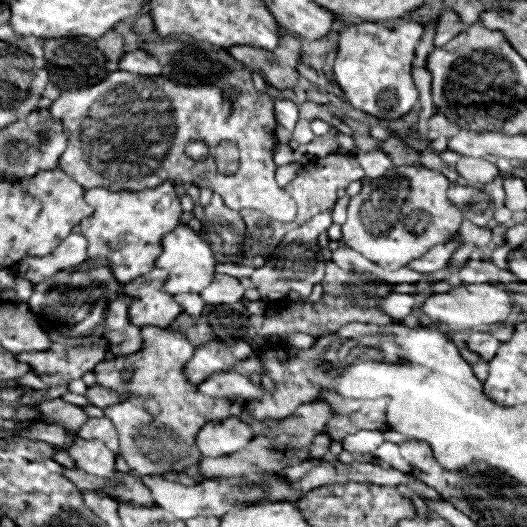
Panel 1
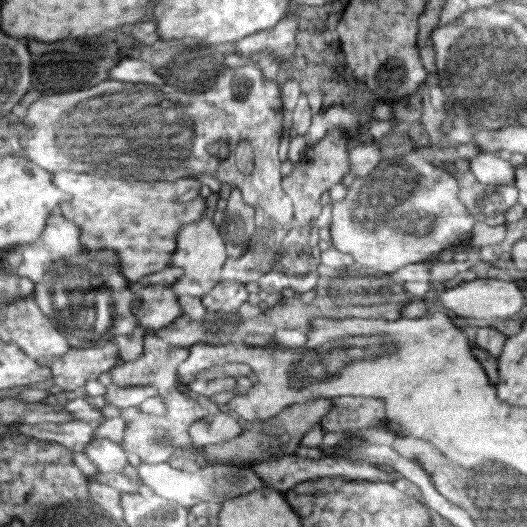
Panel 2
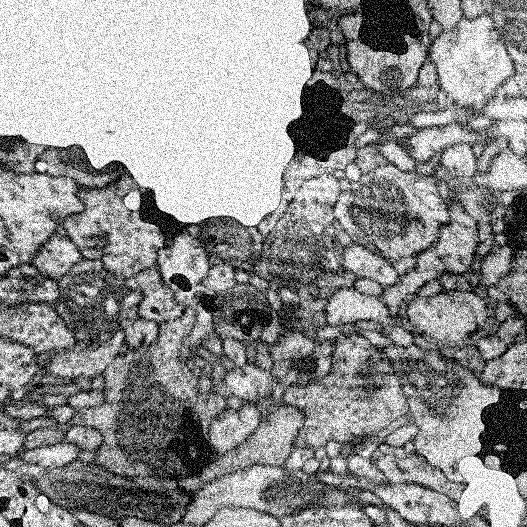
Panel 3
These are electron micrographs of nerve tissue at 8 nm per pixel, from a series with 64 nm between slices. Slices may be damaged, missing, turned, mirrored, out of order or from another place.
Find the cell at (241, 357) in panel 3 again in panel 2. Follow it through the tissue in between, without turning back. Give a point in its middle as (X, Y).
(438, 395)

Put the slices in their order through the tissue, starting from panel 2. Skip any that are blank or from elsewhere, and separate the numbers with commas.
2, 1, 3

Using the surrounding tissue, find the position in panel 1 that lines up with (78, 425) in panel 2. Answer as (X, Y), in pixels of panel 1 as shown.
(68, 426)

